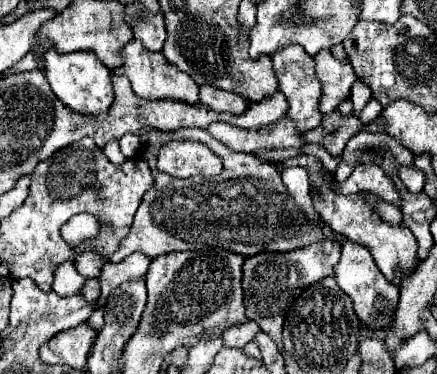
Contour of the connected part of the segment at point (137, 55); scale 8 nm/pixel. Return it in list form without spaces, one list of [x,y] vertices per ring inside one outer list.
[[[130,40],[124,50],[124,64],[120,66],[120,74],[124,74],[130,82],[132,82],[132,90],[140,96],[140,98],[164,98],[164,96],[170,96],[172,100],[180,100],[180,102],[188,102],[188,104],[200,104],[200,98],[198,98],[198,86],[196,82],[180,72],[176,66],[172,66],[164,56],[162,52],[150,52],[146,50],[140,40]]]

